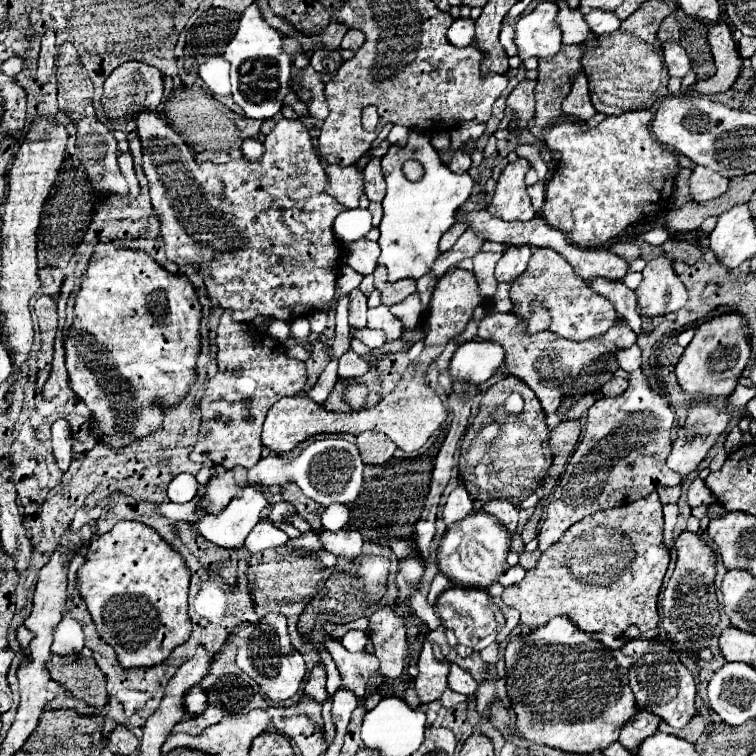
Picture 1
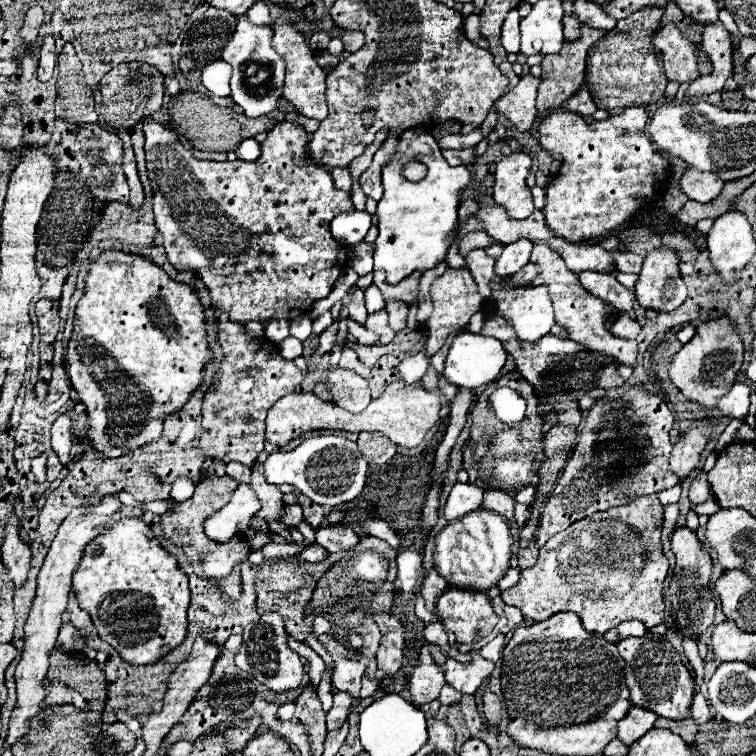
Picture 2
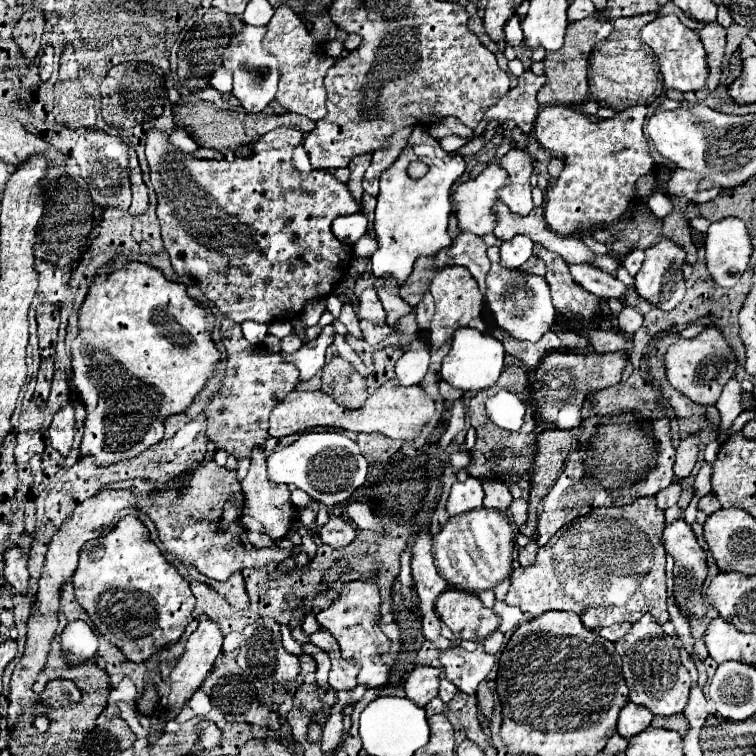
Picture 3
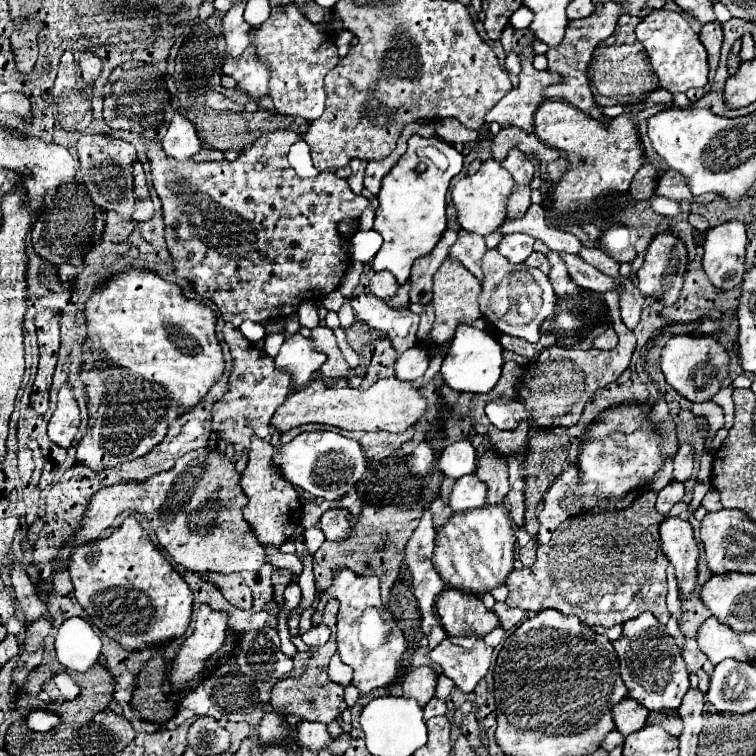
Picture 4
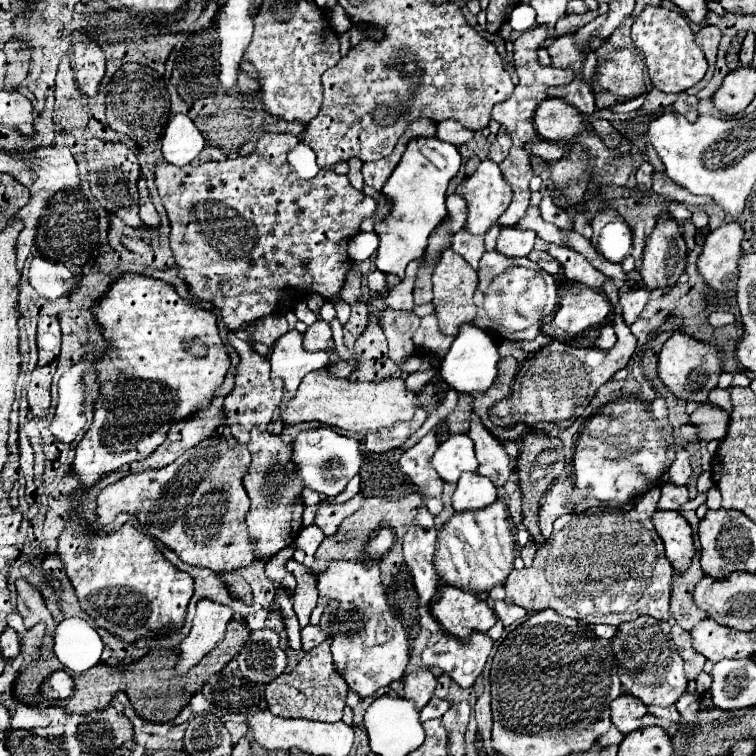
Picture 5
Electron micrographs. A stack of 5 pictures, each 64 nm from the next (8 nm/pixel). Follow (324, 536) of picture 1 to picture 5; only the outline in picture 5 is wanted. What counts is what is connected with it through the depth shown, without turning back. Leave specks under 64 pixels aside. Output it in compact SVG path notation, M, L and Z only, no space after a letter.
M358 492L354 498L350 498L350 500L344 502L344 504L334 504L334 502L328 502L328 500L320 500L320 502L318 502L318 512L316 512L314 524L316 524L326 536L330 536L332 532L336 532L338 524L340 524L346 516L354 514L354 512L362 506L362 500L364 500L362 492Z

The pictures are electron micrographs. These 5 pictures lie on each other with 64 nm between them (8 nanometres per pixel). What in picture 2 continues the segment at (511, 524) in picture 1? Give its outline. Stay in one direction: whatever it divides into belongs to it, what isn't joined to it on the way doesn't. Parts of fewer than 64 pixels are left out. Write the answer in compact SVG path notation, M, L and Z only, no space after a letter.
M494 488L492 490L486 490L484 492L482 508L492 510L492 512L498 512L506 520L512 520L514 518L514 498L508 492L502 492L502 490L494 490Z

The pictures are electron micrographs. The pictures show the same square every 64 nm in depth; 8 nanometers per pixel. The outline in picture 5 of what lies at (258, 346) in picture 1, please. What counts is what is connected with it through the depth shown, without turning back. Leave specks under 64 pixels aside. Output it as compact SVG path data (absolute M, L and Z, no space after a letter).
M230 332L230 344L236 348L236 352L240 354L240 364L236 370L236 386L234 390L226 396L224 400L224 410L226 410L226 418L228 418L228 426L232 430L232 436L246 444L250 438L250 430L254 426L258 428L266 428L268 422L272 420L274 410L278 408L282 396L284 396L284 384L280 384L280 380L272 380L270 378L270 364L266 358L262 358L258 352L252 350L252 346L236 336L236 332Z

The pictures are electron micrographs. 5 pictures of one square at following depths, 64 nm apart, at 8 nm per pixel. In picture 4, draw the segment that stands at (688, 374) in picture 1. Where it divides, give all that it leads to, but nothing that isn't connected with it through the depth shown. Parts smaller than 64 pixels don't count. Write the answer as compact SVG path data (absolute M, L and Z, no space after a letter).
M678 334L672 336L666 346L662 348L662 374L666 382L684 398L690 402L708 402L718 390L722 378L728 376L728 354L710 336L690 336L690 334Z

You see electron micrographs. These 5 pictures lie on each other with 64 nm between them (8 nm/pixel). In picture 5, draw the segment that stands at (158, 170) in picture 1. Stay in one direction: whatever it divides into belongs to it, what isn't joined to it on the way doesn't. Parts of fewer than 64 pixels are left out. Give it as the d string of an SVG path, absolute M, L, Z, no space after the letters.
M266 134L258 140L258 146L254 148L252 154L248 156L238 156L234 160L224 160L224 162L206 162L202 166L174 166L166 160L158 162L156 166L156 186L158 186L158 192L160 192L160 198L164 202L164 208L168 212L168 218L170 218L170 226L172 226L172 232L170 232L170 248L174 252L174 258L176 258L176 264L182 268L180 270L180 278L184 278L184 282L188 284L190 292L194 298L198 300L204 300L204 302L210 302L214 304L214 308L220 312L224 324L230 328L230 330L238 330L242 324L250 324L258 318L264 318L272 312L276 312L276 296L280 296L280 288L284 288L284 284L292 284L292 288L296 288L296 294L320 294L322 298L328 298L332 302L336 302L336 296L340 296L340 290L346 282L346 274L350 270L350 258L346 254L346 246L348 246L348 240L360 232L360 224L362 220L366 218L372 218L376 208L378 208L378 202L372 198L372 196L366 196L362 190L356 190L346 176L340 176L336 174L334 170L320 170L318 176L314 176L312 180L300 180L294 176L294 170L292 166L288 164L286 156L288 152L298 144L299 138L292 136L292 134Z

